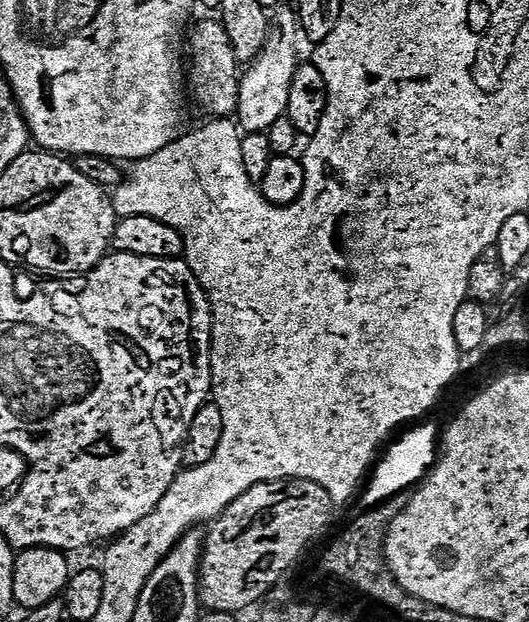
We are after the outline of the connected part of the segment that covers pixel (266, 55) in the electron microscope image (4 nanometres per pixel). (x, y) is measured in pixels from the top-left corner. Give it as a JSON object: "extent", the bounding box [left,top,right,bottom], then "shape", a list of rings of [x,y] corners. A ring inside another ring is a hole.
{"extent":[236,16,300,134],"shape":[[[293,16],[290,17],[282,17],[279,21],[277,18],[266,46],[258,57],[245,66],[241,74],[236,121],[243,134],[265,133],[272,123],[276,123],[276,119],[286,116],[288,95],[292,91],[292,75],[300,64],[298,49],[294,46],[293,29],[296,29],[296,21]]]}

